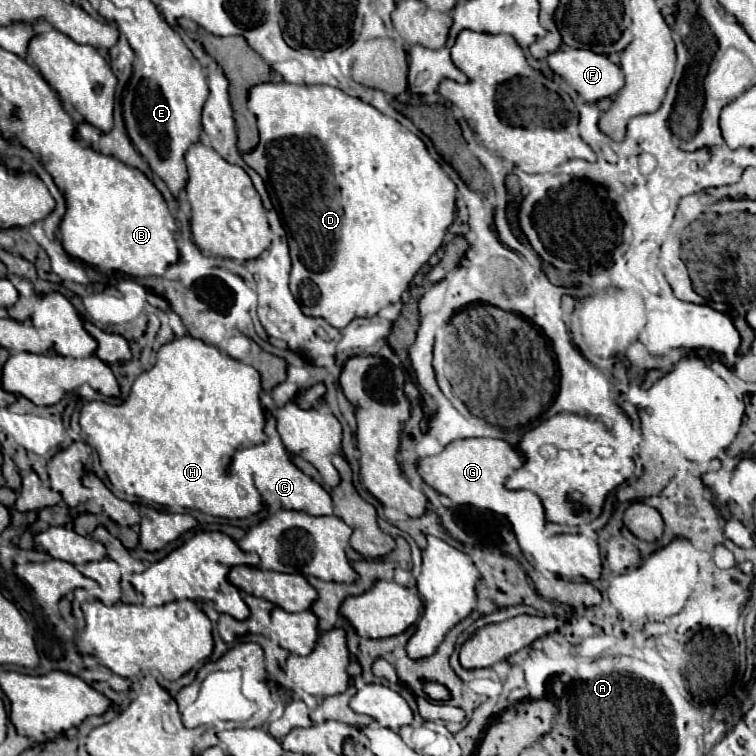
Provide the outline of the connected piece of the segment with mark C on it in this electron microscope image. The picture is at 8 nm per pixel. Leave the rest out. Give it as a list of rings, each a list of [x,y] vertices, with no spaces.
[[[269,415],[266,421],[266,435],[268,441],[262,445],[254,445],[248,449],[242,449],[234,455],[234,461],[230,465],[230,469],[234,473],[240,473],[244,469],[252,471],[254,475],[254,483],[256,489],[260,491],[264,503],[272,509],[272,511],[280,511],[280,509],[290,509],[290,511],[302,511],[308,515],[332,515],[332,499],[328,495],[326,489],[322,489],[316,481],[312,481],[308,475],[304,475],[288,457],[288,453],[284,451],[284,445],[280,443],[280,435],[276,429],[276,419]]]

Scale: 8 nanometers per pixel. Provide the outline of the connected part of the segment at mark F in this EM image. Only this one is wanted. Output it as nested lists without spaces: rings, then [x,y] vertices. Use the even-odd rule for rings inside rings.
[[[560,47],[558,51],[548,55],[548,63],[550,63],[550,69],[554,73],[558,73],[562,79],[566,79],[570,83],[570,87],[576,89],[576,93],[586,103],[596,103],[596,101],[600,101],[604,97],[612,97],[624,87],[624,75],[622,75],[620,67],[616,63],[608,61],[604,55],[596,55],[592,51]]]

